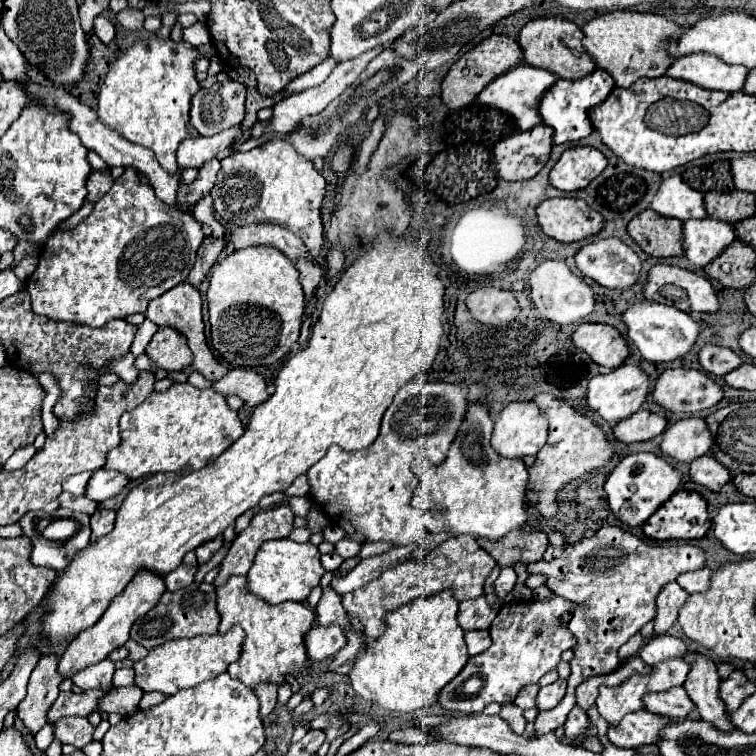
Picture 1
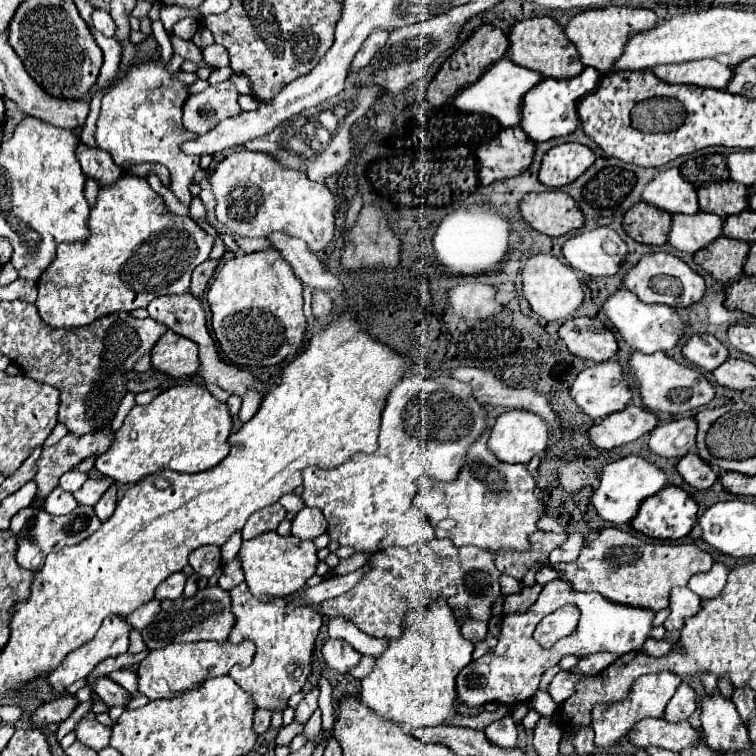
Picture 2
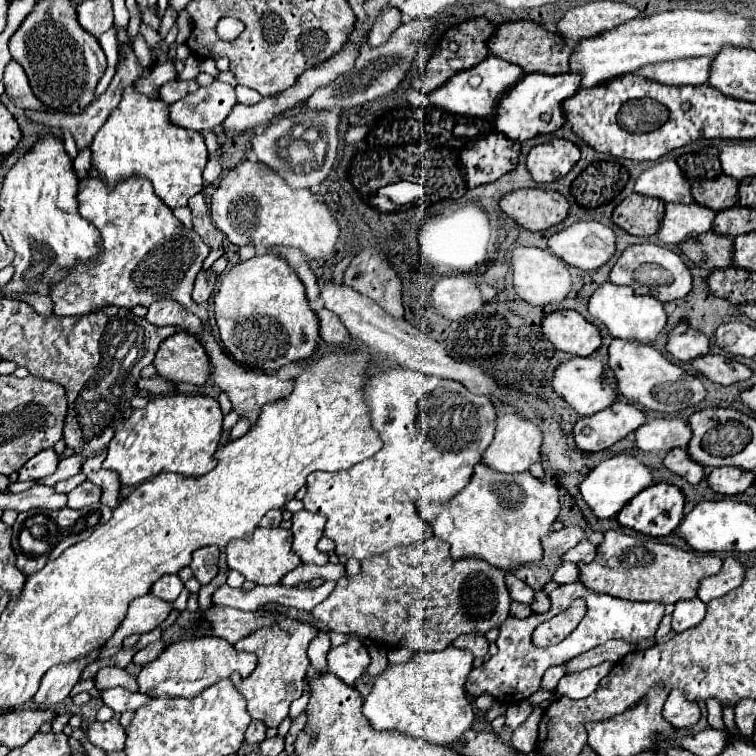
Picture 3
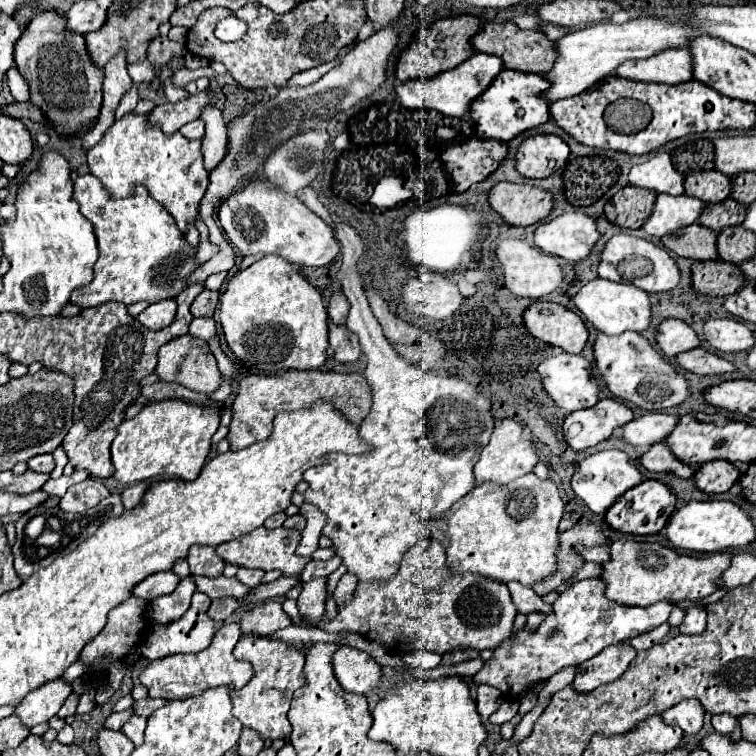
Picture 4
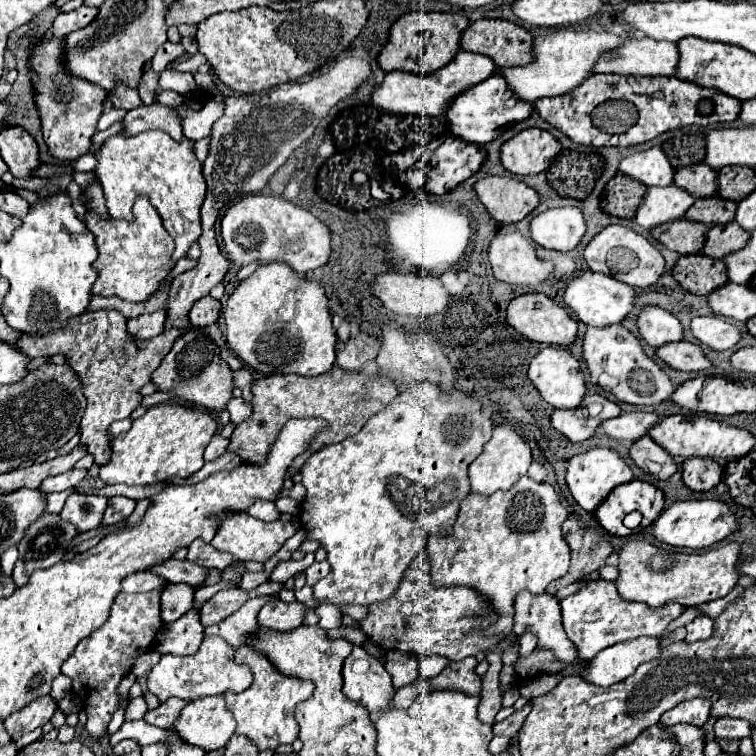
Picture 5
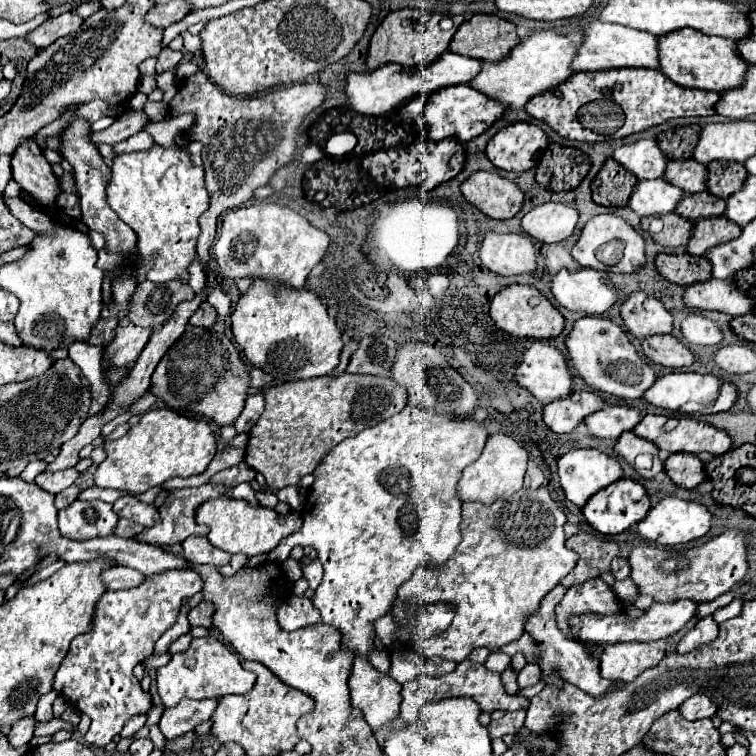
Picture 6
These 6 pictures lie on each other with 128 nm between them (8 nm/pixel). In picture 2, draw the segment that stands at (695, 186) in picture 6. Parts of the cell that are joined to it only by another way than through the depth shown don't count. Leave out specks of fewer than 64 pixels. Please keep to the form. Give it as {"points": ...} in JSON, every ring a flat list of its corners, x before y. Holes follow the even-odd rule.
{"points":[[732,180,712,182,698,190,698,202,702,212,712,212,728,218,732,214,748,210,748,188]]}

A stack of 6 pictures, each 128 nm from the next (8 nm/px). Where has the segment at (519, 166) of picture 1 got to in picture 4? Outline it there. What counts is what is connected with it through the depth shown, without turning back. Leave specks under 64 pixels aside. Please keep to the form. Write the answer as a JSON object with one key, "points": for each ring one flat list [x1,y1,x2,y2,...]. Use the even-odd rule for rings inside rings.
{"points":[[468,138,442,150,444,170,452,178,454,192,466,192,472,184,486,180,508,154,506,142]]}

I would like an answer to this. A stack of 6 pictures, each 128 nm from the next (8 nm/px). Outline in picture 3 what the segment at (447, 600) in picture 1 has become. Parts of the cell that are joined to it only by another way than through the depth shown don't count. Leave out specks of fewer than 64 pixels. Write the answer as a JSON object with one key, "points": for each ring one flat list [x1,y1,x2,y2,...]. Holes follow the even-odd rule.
{"points":[[452,644,440,652,414,652,414,656,408,662,402,664,388,664,382,674,376,676,370,694,364,698,362,712,370,720,374,730,398,730,402,734,408,734,412,738,424,738,434,744,442,744,448,748,462,746,464,732,472,726,474,712,470,708,470,702,464,692,464,682,472,670,472,652,454,648]]}

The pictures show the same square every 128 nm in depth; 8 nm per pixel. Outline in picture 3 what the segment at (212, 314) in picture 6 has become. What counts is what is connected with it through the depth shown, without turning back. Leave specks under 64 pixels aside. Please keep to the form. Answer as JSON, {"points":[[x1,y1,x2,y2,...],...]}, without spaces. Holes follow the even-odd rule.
{"points":[[212,268,208,270,200,270,198,276,196,276,196,282,194,282,194,290,192,290,192,300,196,304,202,304,202,302,208,302,212,290,214,290,214,284,216,284,216,274,212,272]]}

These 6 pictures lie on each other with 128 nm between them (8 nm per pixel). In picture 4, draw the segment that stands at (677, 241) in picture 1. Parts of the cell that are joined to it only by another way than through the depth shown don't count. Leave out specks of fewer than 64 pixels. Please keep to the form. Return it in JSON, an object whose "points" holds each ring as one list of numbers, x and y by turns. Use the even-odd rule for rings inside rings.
{"points":[[626,186,606,204,606,218,622,228,642,228,644,220,652,214,656,196,652,190]]}

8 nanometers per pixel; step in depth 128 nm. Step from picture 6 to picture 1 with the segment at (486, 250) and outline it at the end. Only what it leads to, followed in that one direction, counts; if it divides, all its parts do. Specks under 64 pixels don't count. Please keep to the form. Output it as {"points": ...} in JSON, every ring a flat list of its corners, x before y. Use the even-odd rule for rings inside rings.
{"points":[[546,260,530,274,530,298,536,310,556,322,556,324,574,324,584,320,588,314,594,312,594,292,592,288,578,278,562,260]]}

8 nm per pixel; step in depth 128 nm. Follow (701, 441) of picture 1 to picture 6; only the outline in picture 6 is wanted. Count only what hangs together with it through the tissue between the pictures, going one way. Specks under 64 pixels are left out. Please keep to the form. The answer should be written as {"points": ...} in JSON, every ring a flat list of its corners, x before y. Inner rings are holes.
{"points":[[606,406,600,412,590,414,584,424,598,438,620,438,622,432,634,430,634,426,642,420,642,414,636,408,628,406]]}

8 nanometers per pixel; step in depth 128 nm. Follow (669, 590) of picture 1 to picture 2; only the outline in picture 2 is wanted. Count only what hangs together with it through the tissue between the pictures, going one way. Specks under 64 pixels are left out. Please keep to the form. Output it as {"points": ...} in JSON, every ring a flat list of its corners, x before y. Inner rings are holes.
{"points":[[672,588,670,592,670,616,664,620,664,628,668,632,682,630,684,620,694,616,700,610,700,596,696,596,688,588]]}

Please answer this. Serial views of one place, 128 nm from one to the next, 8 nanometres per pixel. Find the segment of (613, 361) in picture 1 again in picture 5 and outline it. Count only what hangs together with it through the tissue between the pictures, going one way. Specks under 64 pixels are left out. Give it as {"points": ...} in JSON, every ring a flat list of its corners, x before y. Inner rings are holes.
{"points":[[522,294,514,298,508,304,508,324,514,326,518,332,522,332,528,340,532,342,542,342,542,344,558,344,558,346,572,346,576,340,578,332,578,322,570,318,570,314,556,304,552,298,544,294]]}

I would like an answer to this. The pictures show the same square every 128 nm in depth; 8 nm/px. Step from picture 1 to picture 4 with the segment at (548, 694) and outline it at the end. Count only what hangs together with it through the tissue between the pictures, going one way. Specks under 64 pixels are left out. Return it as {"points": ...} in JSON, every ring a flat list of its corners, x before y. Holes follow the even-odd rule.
{"points":[[616,644,616,646,608,646,604,648,598,656,594,656,592,660,586,660,584,664,578,666,576,670,576,678,572,682,574,692,592,692,594,688,598,688,600,684,608,684,612,680,616,680,616,676,620,678,628,664,634,660,636,650,626,646,626,644]]}

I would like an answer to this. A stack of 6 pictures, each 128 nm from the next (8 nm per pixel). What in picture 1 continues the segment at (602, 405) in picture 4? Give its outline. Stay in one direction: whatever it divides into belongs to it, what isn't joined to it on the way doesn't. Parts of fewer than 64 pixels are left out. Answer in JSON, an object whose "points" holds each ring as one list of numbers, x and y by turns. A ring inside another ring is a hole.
{"points":[[640,410,634,416,618,422,614,428,614,434,620,442,646,442,662,434,666,426,668,426,668,420,664,416,652,414,648,410]]}

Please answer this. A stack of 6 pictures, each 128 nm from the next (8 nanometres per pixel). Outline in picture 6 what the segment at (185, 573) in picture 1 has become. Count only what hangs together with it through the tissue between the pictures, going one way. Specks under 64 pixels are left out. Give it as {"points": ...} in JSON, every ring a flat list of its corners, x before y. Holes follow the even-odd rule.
{"points":[[116,566,116,568,104,570,102,580,108,586,108,590,128,590,128,588,136,588,140,582,144,582,146,576,136,572,134,568]]}

